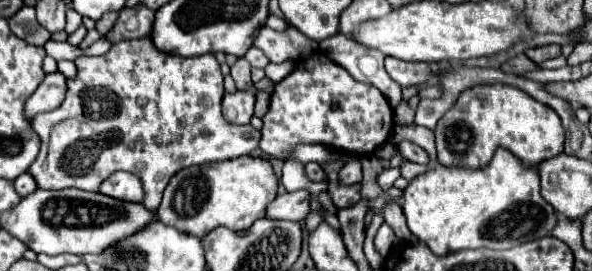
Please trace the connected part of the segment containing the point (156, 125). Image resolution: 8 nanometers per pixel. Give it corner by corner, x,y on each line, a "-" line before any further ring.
133,39
113,43
105,55
81,55
75,59
77,77
67,81
65,101
49,111
35,115
33,129
41,137
41,153
29,173
41,189
77,187
83,191
99,191
99,185
115,171
135,173
145,191
145,207
155,211
169,179
191,165
235,159
251,155
259,145
261,133
253,127
229,125
221,113
225,95
223,73
213,53
199,57
175,57
153,49
149,39

